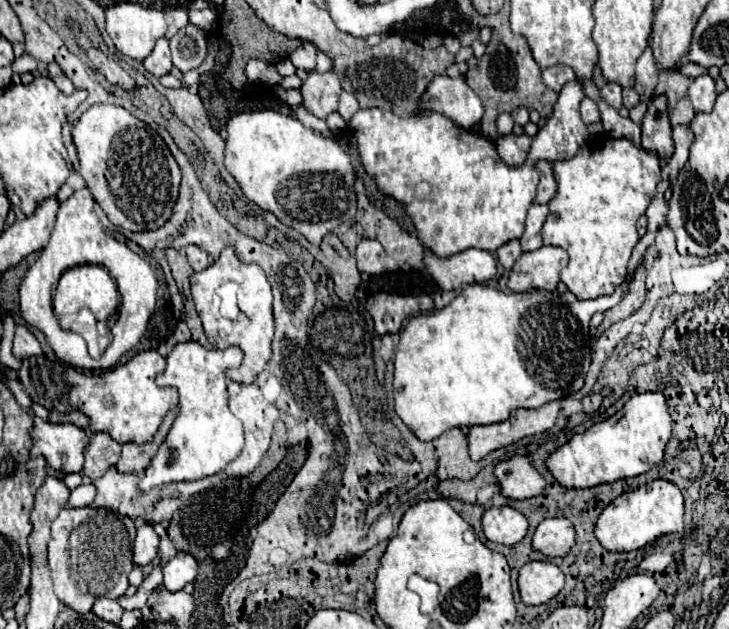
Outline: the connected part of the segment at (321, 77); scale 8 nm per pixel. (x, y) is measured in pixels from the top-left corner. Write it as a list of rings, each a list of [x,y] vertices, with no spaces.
[[[310,71],[308,79],[302,83],[302,107],[316,115],[318,119],[326,119],[330,113],[338,109],[338,97],[340,97],[340,81],[338,77],[328,71],[328,73],[318,73]]]

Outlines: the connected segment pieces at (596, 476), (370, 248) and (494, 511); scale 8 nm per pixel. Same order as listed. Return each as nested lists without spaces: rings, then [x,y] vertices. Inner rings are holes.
[[[634,393],[632,399],[612,417],[602,423],[592,425],[586,433],[574,435],[568,443],[556,449],[546,467],[564,487],[596,487],[602,483],[612,483],[626,477],[636,477],[646,473],[652,465],[662,461],[664,447],[670,439],[672,417],[668,413],[668,403],[662,393]]]
[[[362,239],[358,243],[356,261],[360,273],[368,273],[368,275],[384,273],[384,259],[386,259],[386,251],[376,239]]]
[[[508,505],[490,507],[482,517],[482,527],[484,535],[490,541],[502,545],[516,545],[524,539],[528,531],[528,519]]]

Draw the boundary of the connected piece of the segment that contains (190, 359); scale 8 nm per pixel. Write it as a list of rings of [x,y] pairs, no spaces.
[[[196,341],[178,343],[166,357],[166,369],[156,377],[156,385],[178,389],[180,413],[138,485],[142,491],[172,481],[194,481],[214,475],[238,457],[244,447],[244,431],[240,419],[236,419],[228,409],[224,373],[228,367],[238,367],[242,357],[244,353],[240,347],[208,351]]]

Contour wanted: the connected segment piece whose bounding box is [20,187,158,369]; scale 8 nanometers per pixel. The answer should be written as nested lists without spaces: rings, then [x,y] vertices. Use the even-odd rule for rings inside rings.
[[[86,187],[74,191],[72,197],[68,197],[66,201],[60,203],[60,211],[58,211],[58,219],[56,219],[52,237],[50,237],[48,245],[42,249],[36,263],[28,269],[24,281],[20,283],[20,313],[28,325],[40,329],[46,335],[48,345],[54,349],[54,353],[60,361],[74,365],[74,367],[82,367],[82,369],[108,369],[126,351],[130,351],[146,333],[148,319],[156,307],[158,281],[156,281],[148,261],[144,261],[140,255],[136,255],[132,249],[128,249],[128,245],[118,243],[114,237],[110,237],[102,231],[102,225],[98,221],[94,205],[96,205],[96,201]],[[78,265],[106,267],[110,277],[116,281],[118,293],[122,297],[122,303],[116,309],[116,315],[112,315],[112,319],[108,319],[112,343],[108,345],[108,349],[104,351],[104,355],[100,359],[92,359],[88,355],[87,345],[83,338],[76,333],[64,331],[60,327],[58,317],[54,313],[54,305],[52,305],[52,291],[54,291],[58,279],[62,277],[64,271],[78,267]]]

